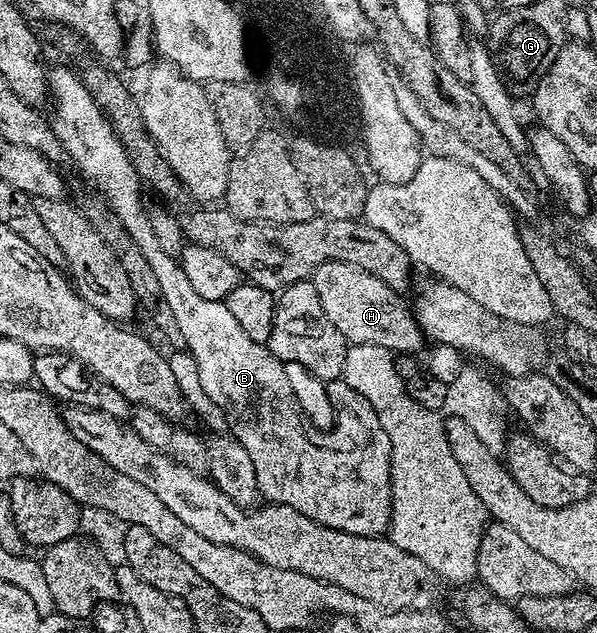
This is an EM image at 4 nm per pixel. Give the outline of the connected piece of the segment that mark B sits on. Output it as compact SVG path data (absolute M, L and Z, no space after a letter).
M66 66L51 69L48 74L48 86L58 99L54 102L54 118L52 125L60 144L66 149L66 157L82 169L86 178L95 182L97 193L105 198L106 203L120 216L120 224L128 228L128 236L136 240L136 248L144 252L144 260L152 264L152 273L160 280L160 289L164 292L164 300L168 300L168 308L172 308L172 316L176 316L176 328L180 328L180 339L184 343L194 363L198 365L200 384L204 384L204 392L216 400L216 404L224 412L229 433L238 439L238 443L252 456L252 465L256 468L256 480L267 503L280 506L291 506L296 512L304 512L320 525L333 530L343 530L349 534L368 534L382 536L390 529L390 513L394 510L394 499L390 487L390 457L392 444L388 440L388 432L384 432L384 424L380 424L380 416L356 388L348 388L344 380L329 383L330 402L334 405L334 431L321 434L306 423L306 414L298 403L298 394L286 375L287 367L270 351L269 345L252 340L252 336L244 333L244 328L236 324L232 312L228 312L225 301L204 300L192 288L184 268L179 265L175 255L164 252L156 231L152 228L150 210L142 199L144 184L138 179L132 160L128 160L128 152L124 144L116 136L112 124L106 119L102 106L88 92L77 73L73 74Z

